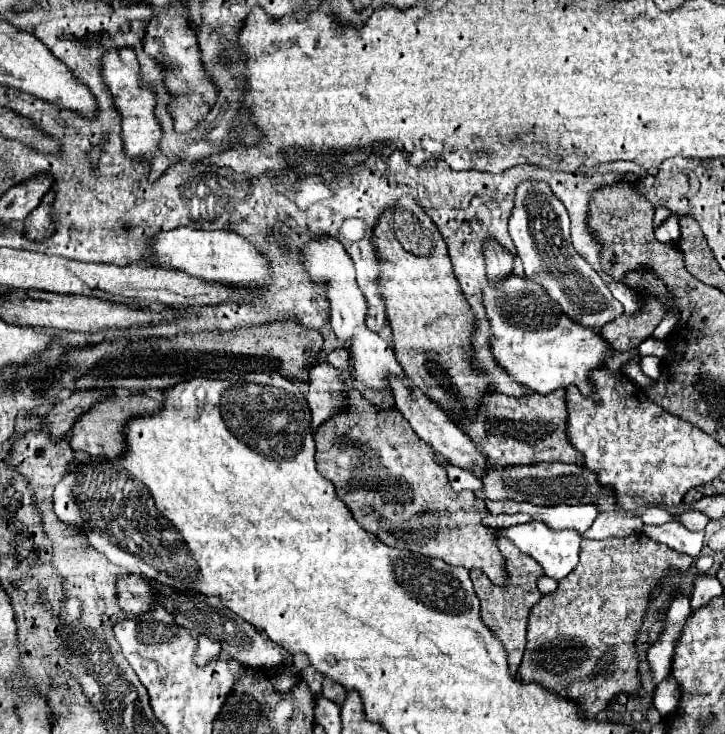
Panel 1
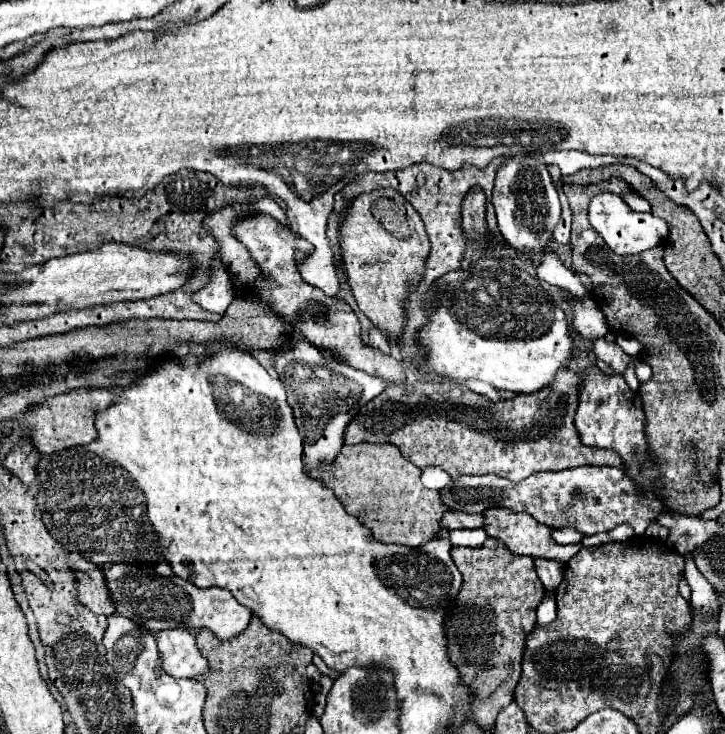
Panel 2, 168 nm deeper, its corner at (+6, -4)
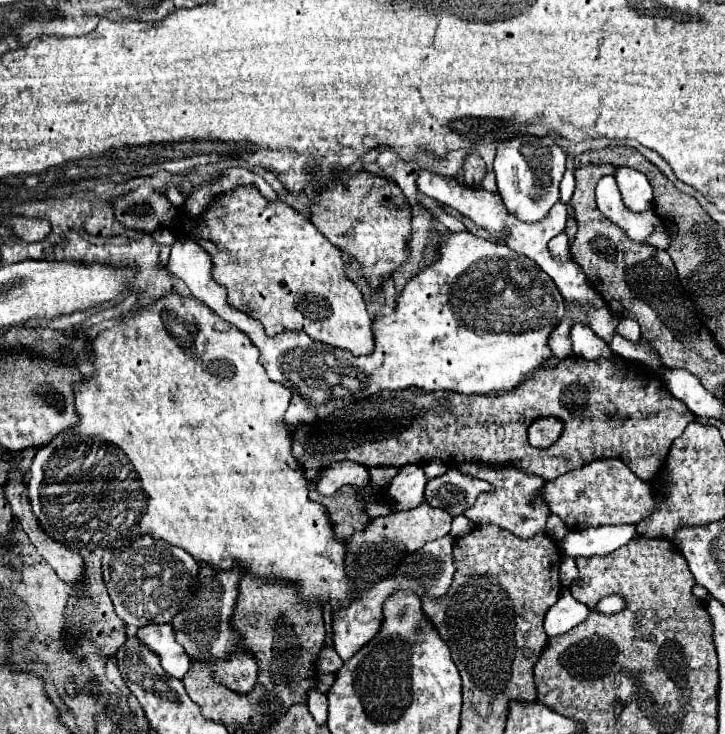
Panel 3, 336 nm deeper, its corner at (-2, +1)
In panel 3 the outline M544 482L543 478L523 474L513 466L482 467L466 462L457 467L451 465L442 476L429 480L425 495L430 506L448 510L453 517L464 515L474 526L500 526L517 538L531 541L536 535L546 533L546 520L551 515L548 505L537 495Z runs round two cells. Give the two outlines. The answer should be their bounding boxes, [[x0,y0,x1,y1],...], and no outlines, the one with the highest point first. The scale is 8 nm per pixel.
[[457,463,551,541],[425,465,497,516]]

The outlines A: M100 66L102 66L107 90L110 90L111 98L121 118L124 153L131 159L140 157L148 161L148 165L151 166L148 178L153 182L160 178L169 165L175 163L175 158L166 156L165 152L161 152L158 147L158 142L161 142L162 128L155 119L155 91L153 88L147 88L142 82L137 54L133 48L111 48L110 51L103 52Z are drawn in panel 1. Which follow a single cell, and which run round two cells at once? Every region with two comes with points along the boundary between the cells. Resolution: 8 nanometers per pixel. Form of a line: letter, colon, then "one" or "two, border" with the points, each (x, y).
A: one

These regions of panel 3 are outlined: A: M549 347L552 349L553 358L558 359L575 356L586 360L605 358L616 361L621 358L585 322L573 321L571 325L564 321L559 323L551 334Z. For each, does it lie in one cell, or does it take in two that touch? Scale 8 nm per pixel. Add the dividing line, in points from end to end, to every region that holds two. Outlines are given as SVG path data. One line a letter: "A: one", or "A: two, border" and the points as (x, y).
A: two, border (571, 325), (570, 341), (573, 355)

